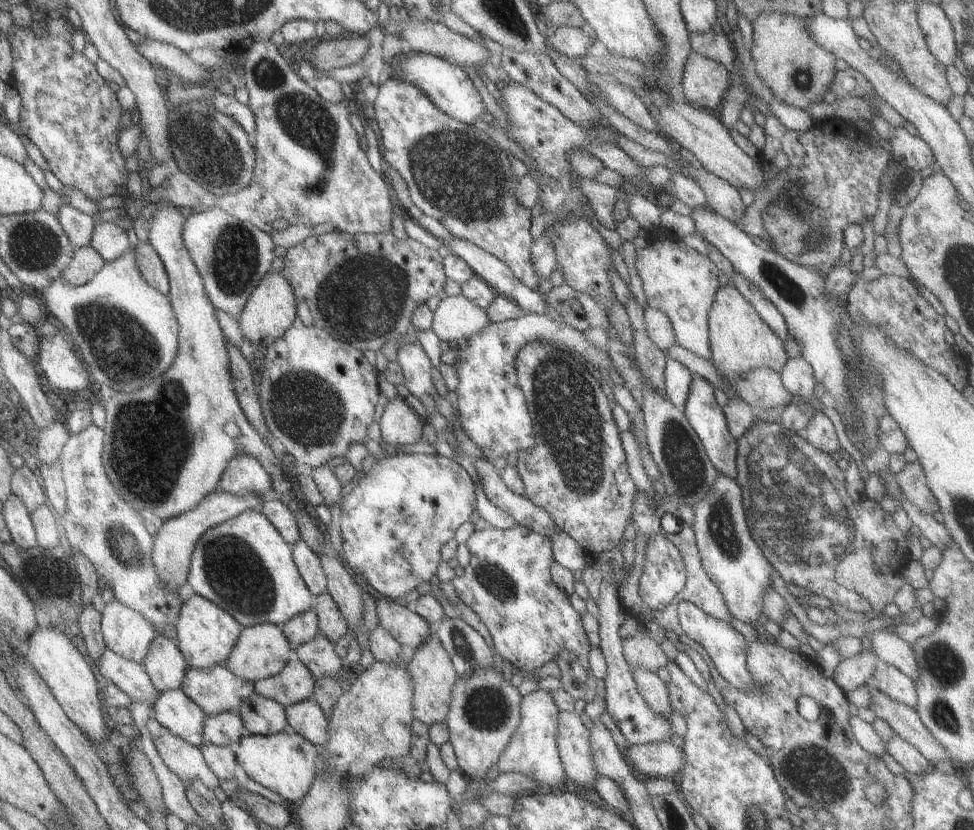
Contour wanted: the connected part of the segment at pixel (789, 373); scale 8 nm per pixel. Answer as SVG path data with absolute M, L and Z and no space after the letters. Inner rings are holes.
M804 357L789 358L779 373L783 387L792 397L808 399L813 396L816 380L811 364Z

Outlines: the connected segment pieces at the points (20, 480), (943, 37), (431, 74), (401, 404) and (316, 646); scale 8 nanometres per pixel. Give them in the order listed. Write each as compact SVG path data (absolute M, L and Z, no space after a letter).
M26 465L14 471L11 489L30 512L46 503L47 498L43 486Z
M922 3L917 10L920 28L934 58L945 67L952 65L958 50L950 19L939 4Z
M405 48L400 54L398 64L394 66L386 64L384 77L400 79L420 87L420 90L423 90L430 97L438 110L460 122L472 125L482 113L486 112L482 97L479 96L471 78L464 72L463 67L448 59L417 50L414 53L414 50Z
M397 396L389 400L389 403L384 406L379 422L382 438L386 443L393 445L412 444L420 440L424 441L422 428L424 428L425 421L407 404L404 398Z
M322 633L295 648L298 661L302 662L315 679L334 677L343 666L343 660L336 654L335 644Z

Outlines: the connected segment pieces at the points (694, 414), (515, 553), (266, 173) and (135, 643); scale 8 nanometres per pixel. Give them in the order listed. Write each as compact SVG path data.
M695 375L693 378L688 400L685 402L683 411L688 422L700 437L714 468L718 473L734 479L737 473L737 439L730 434L722 407L716 403L713 389L708 385L708 380L704 377Z
M487 526L483 530L474 531L465 543L470 553L468 566L464 568L462 576L456 575L451 583L455 586L459 600L467 604L487 626L492 645L498 654L514 664L515 668L532 672L549 660L556 660L560 653L568 651L573 652L588 669L590 644L582 627L581 616L572 608L569 594L561 590L550 575L550 568L554 564L550 537L522 526L509 529Z
M272 40L256 41L253 42L244 52L244 86L247 87L249 92L248 106L254 113L255 129L253 136L250 137L252 146L255 152L255 163L253 166L253 177L242 190L230 195L223 195L218 198L217 206L231 214L233 217L240 219L241 221L251 222L256 228L263 230L270 234L274 228L274 220L288 220L290 225L310 225L316 226L317 224L324 224L324 222L330 222L334 224L335 230L344 231L348 234L356 233L385 233L391 230L391 218L393 215L392 208L395 199L393 197L392 188L390 185L384 183L384 178L378 172L374 171L374 168L368 163L366 158L366 152L360 147L360 138L358 133L352 124L350 123L350 114L354 113L353 102L349 99L342 103L331 103L324 100L312 87L310 87L306 81L301 79L290 66L290 61L285 60L278 49L278 45L273 43Z
M116 599L105 604L100 622L107 648L139 663L146 656L152 640L157 635L145 616Z

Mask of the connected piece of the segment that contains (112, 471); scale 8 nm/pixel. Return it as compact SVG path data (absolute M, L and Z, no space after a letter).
M161 200L154 205L157 209L150 221L147 243L158 253L169 280L167 296L179 326L179 348L168 370L156 380L151 380L138 390L118 391L114 396L101 400L106 414L102 462L109 481L116 492L136 507L144 518L148 518L148 514L154 514L166 522L169 518L194 508L202 498L211 493L232 457L250 455L258 459L271 477L282 473L282 468L285 467L294 484L300 486L305 504L310 509L320 504L326 505L312 476L295 473L289 465L286 466L283 459L274 454L245 417L232 386L226 337L220 328L216 309L205 291L199 270L192 262L182 238L185 218L179 207L170 201Z

